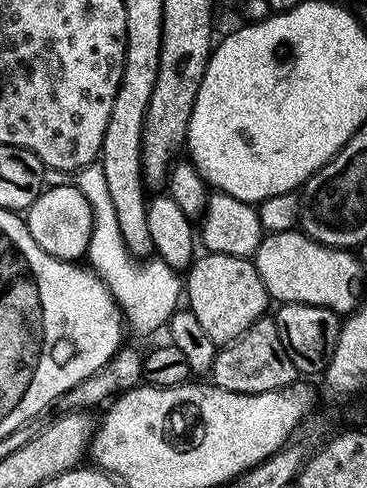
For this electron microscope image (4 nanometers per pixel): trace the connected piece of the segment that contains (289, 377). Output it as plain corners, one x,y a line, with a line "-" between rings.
270,317
257,319
239,339
225,344
214,358
212,368
214,386
245,395
283,391
291,387
299,375
296,365
292,365
292,357
288,357
278,324

